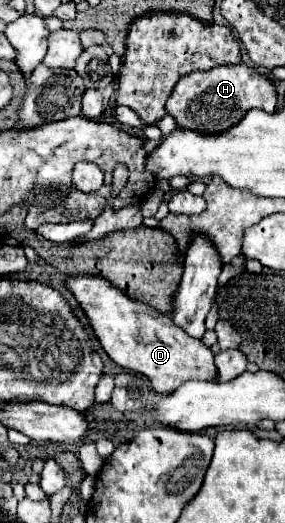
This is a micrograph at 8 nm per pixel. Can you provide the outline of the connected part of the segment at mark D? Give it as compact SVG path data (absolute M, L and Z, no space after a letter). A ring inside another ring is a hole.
M73 275L65 277L65 287L75 295L77 303L85 311L95 337L103 351L121 367L143 373L153 383L153 389L161 395L169 395L181 383L189 379L215 381L215 363L209 347L199 339L191 339L181 327L177 327L169 315L163 315L139 303L119 291L113 283L99 275Z

